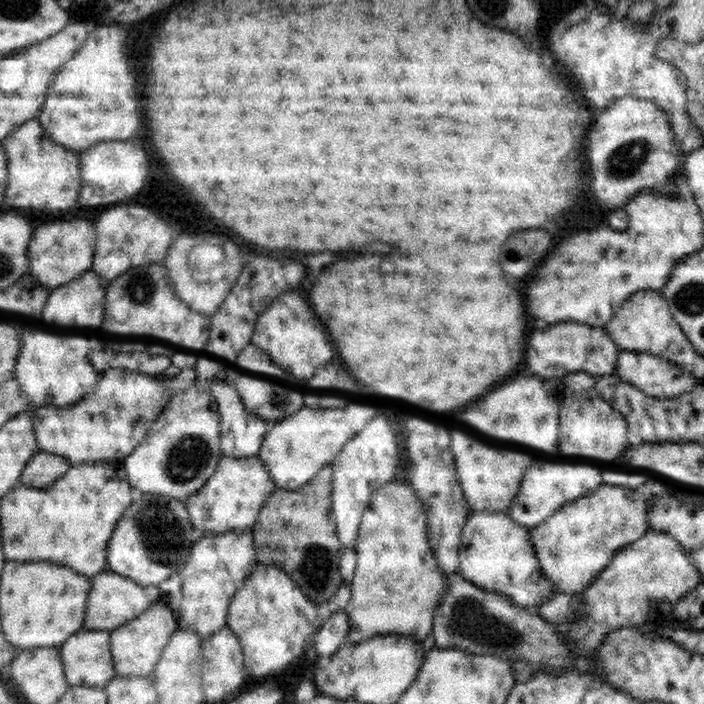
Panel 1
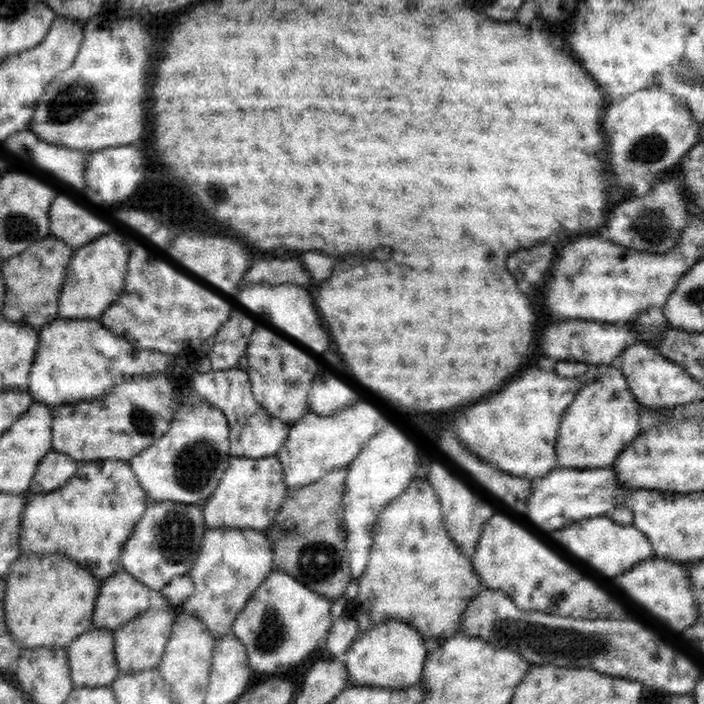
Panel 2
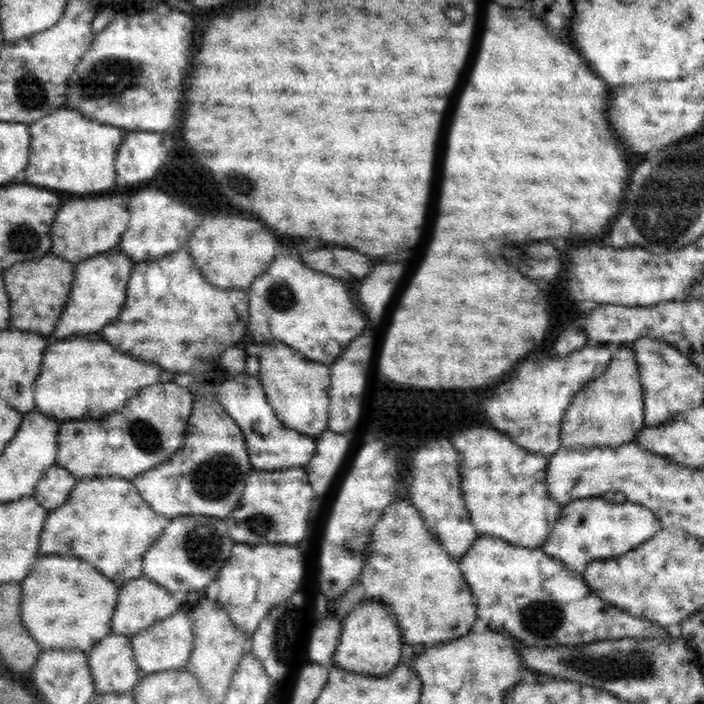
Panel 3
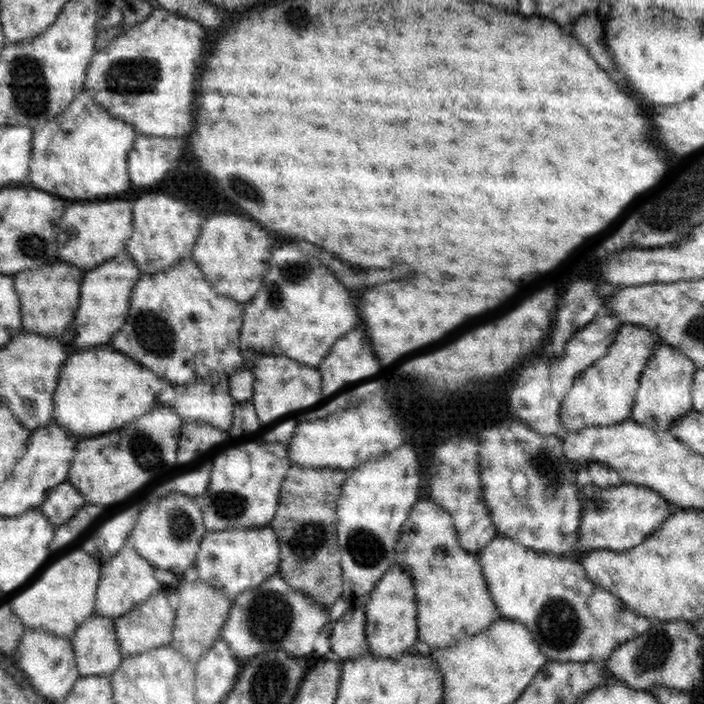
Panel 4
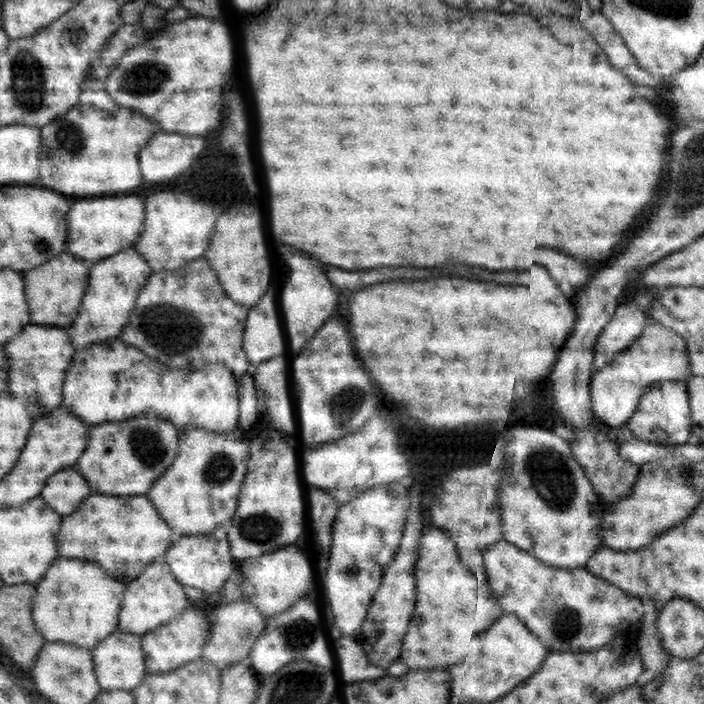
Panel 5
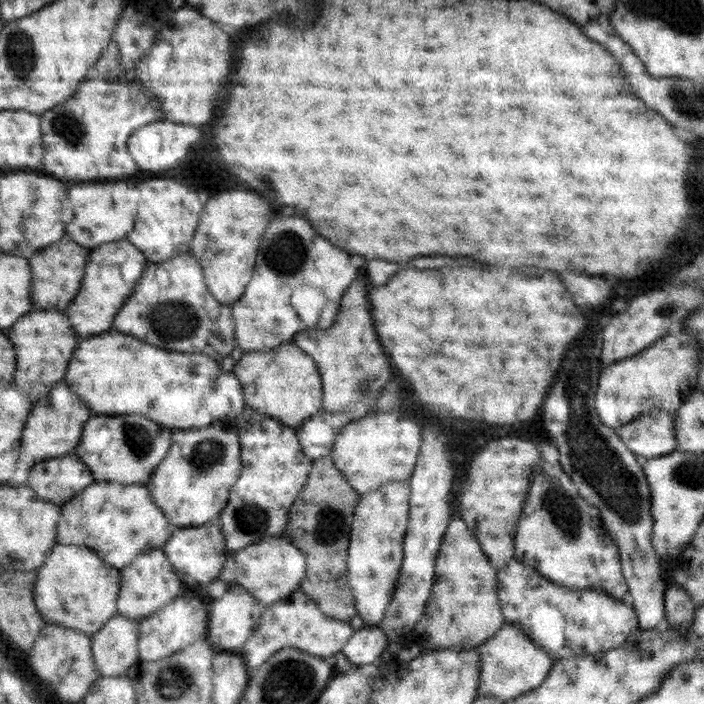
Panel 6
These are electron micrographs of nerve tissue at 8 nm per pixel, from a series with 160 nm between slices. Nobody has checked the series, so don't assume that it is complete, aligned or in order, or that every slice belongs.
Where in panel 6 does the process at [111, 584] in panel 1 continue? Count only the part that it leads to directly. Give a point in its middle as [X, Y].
[149, 583]

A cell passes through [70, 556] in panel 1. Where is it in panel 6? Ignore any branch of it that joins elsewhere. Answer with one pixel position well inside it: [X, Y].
[118, 522]

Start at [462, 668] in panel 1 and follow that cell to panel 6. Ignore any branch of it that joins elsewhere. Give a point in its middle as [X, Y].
[511, 665]

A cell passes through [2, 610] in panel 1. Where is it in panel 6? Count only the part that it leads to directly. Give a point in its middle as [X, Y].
[73, 588]

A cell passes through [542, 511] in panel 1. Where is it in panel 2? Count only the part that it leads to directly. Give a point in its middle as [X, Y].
[694, 526]

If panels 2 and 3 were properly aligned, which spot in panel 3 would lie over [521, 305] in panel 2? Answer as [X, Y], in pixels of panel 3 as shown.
[518, 290]

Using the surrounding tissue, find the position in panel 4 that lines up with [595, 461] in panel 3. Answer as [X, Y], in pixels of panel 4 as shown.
[593, 447]

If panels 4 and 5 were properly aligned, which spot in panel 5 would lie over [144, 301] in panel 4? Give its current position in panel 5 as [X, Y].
[148, 298]

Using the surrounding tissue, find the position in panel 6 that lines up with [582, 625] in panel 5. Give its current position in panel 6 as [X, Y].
[585, 636]

